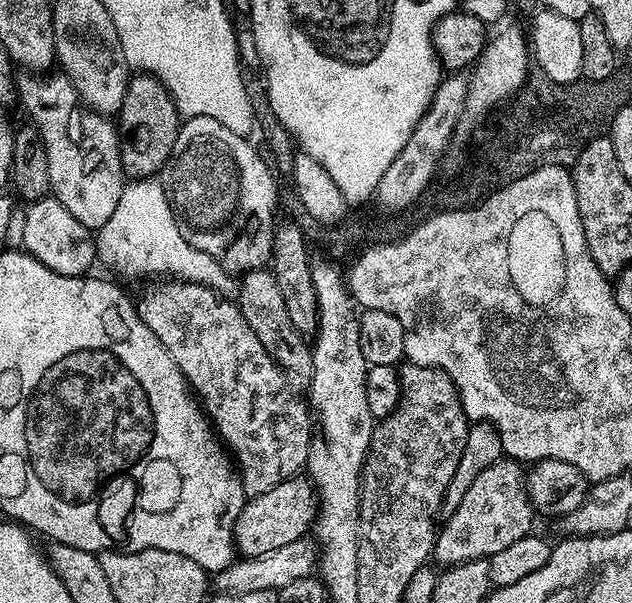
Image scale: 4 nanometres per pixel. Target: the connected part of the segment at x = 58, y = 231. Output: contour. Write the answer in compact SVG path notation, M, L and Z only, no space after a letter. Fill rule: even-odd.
M46 195L32 202L24 212L24 239L26 252L39 259L47 268L68 277L84 276L96 262L96 248L92 232L83 227L56 197Z

